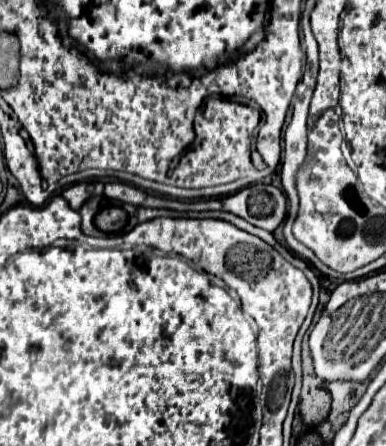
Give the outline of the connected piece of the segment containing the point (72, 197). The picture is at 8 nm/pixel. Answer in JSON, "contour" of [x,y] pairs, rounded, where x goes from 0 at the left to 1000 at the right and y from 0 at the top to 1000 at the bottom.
{"contour":[[[205,408],[205,413],[189,413],[189,417],[179,417],[174,426],[163,426],[158,439],[174,448],[174,457],[179,457],[189,471],[205,471],[205,466],[215,462],[215,453],[220,453],[236,435],[231,435],[231,426],[225,426],[225,413],[220,413],[220,408]]]}

